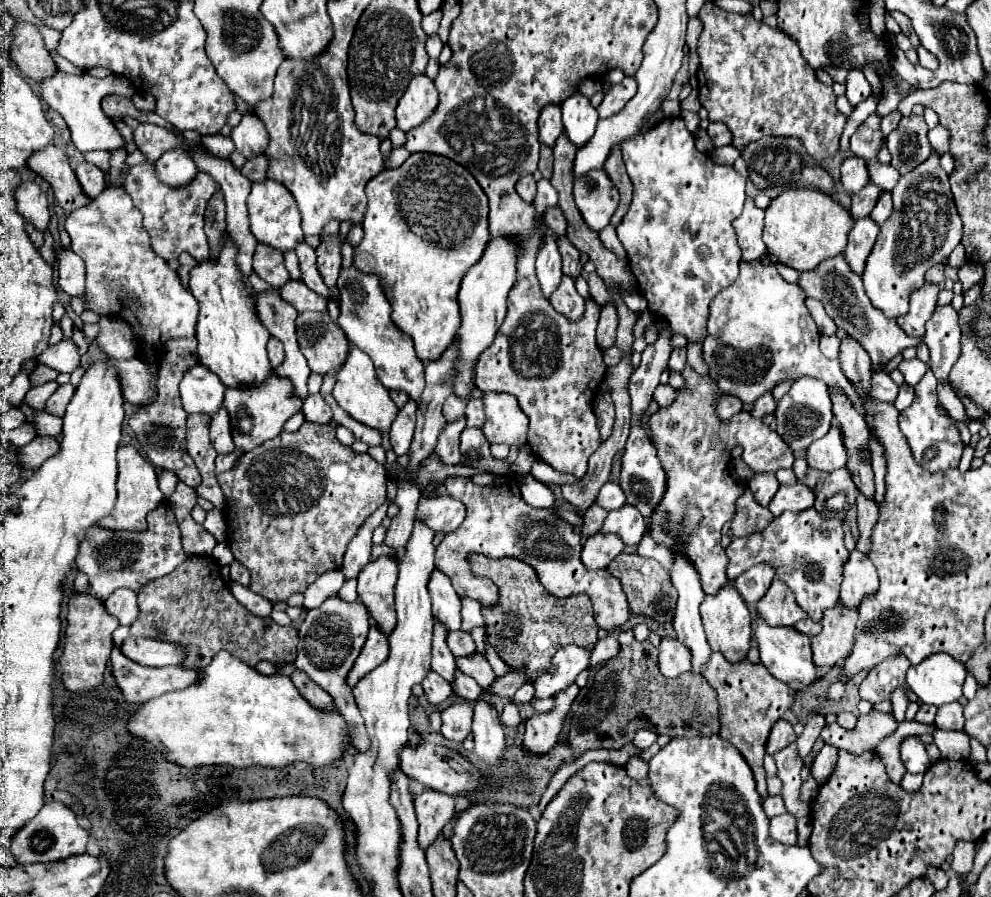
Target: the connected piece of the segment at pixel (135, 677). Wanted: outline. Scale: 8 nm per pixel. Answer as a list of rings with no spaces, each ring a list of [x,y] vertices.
[[[118,647],[112,649],[110,655],[112,675],[116,679],[118,689],[122,691],[128,703],[144,703],[154,697],[160,697],[174,689],[186,689],[196,683],[200,671],[182,669],[182,667],[144,667],[128,661]]]

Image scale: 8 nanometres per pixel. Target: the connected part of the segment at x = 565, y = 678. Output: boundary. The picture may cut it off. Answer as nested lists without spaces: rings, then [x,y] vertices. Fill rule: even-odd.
[[[568,645],[560,647],[556,655],[552,657],[552,667],[546,671],[542,677],[536,679],[534,683],[534,699],[546,699],[554,697],[566,687],[570,687],[578,673],[588,667],[590,651],[578,647],[578,645]]]

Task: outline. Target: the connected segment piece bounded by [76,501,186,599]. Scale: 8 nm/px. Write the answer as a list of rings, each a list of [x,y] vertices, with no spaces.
[[[164,501],[160,507],[156,507],[156,511],[148,513],[148,527],[140,535],[130,531],[108,531],[100,525],[88,527],[88,535],[84,543],[80,543],[80,555],[76,555],[76,565],[88,575],[90,591],[100,599],[108,599],[108,595],[120,587],[138,591],[148,581],[172,573],[184,559],[186,553],[182,551],[174,511],[170,503]]]

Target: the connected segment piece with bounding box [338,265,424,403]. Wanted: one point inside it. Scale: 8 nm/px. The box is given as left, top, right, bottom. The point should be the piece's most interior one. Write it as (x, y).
(365, 312)

